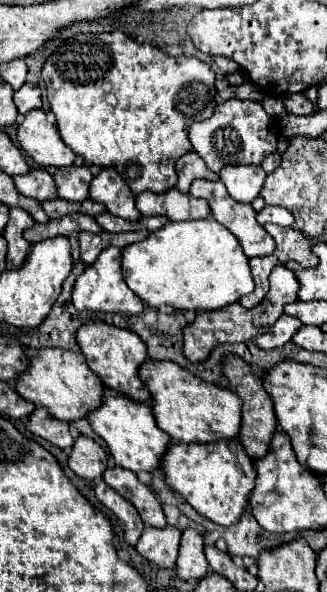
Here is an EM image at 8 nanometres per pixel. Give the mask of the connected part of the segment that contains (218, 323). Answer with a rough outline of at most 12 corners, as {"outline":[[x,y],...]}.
{"outline":[[285,265],[269,277],[267,297],[253,309],[237,303],[197,313],[183,331],[185,357],[207,361],[221,343],[269,331],[299,279]]}

